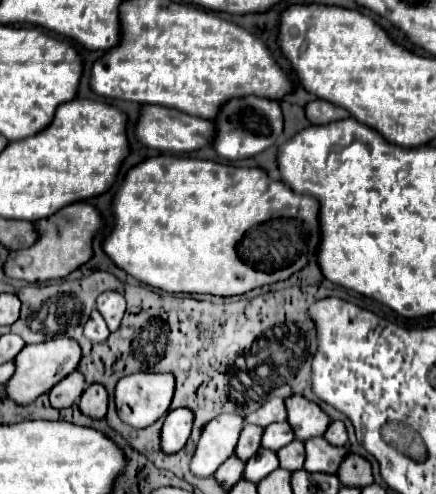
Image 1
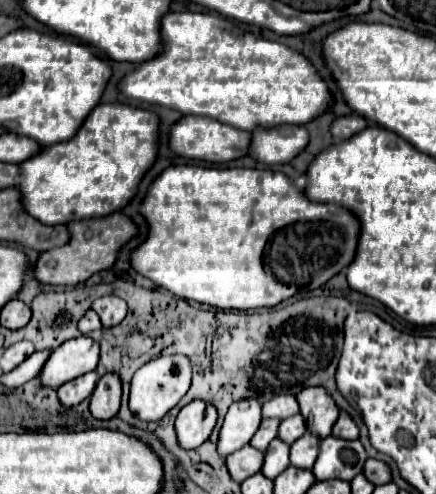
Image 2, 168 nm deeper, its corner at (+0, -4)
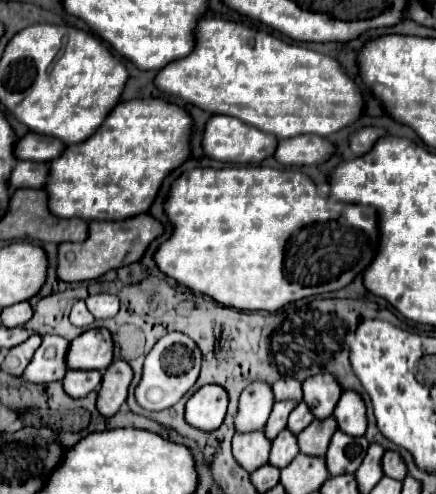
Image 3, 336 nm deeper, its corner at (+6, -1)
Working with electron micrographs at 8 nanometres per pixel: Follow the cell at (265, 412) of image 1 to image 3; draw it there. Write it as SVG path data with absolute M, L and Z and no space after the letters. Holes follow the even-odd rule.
M280 379L272 385L276 401L278 399L296 399L302 401L302 383L294 381L294 379Z

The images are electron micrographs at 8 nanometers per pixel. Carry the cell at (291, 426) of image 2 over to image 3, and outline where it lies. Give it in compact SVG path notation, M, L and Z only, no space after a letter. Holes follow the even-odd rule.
M302 401L292 413L290 413L290 419L288 419L288 429L292 429L296 435L302 431L302 429L306 429L310 423L312 423L312 419L314 419L314 415L312 415L312 411L308 409L308 405Z

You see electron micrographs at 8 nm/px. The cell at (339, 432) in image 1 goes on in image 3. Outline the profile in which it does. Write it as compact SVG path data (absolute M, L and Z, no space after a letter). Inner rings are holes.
M344 391L332 415L338 421L340 431L356 437L362 437L366 433L366 427L368 427L366 405L356 391Z

